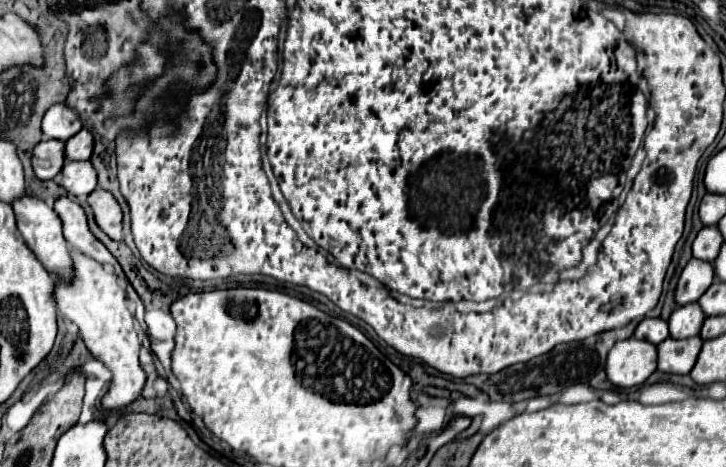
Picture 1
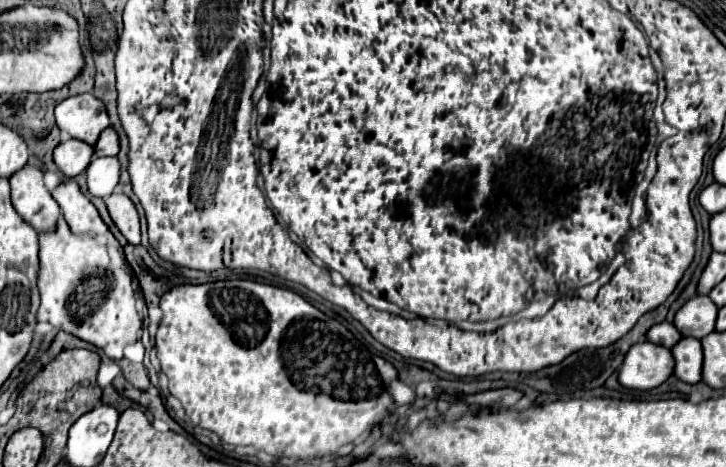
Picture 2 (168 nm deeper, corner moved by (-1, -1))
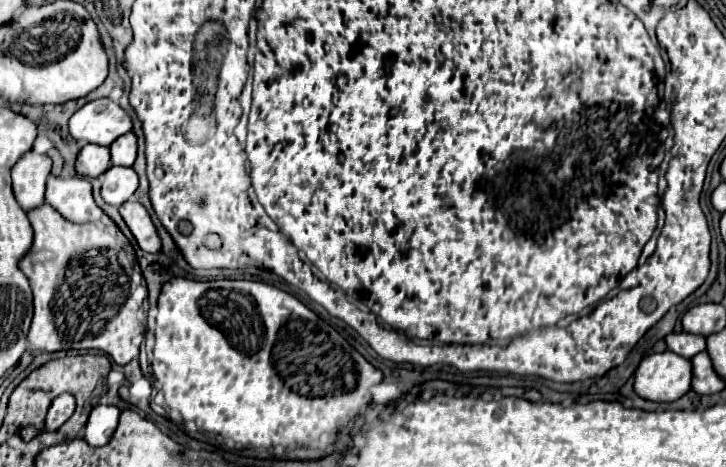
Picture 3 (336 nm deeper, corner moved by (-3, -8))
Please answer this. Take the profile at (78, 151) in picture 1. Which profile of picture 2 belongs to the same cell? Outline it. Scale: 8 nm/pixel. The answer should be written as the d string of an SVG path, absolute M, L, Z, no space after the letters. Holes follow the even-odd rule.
M112 127L104 129L102 135L100 135L100 139L98 139L98 143L94 145L94 151L96 151L96 153L94 153L96 157L102 157L102 155L112 155L112 157L116 157L116 155L120 153L118 133L116 133Z

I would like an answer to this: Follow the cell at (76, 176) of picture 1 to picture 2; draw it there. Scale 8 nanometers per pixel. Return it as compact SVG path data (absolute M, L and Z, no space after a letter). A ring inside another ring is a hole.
M92 157L86 169L88 189L94 197L110 197L120 181L120 163L116 157Z

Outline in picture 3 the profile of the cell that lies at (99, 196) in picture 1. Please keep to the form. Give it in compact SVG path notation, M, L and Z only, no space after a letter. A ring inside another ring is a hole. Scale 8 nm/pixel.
M128 200L120 206L120 216L124 218L126 226L130 228L130 232L134 234L138 246L144 252L160 252L160 238L156 234L156 228L150 220L150 214L146 212L146 208L136 202L136 200Z

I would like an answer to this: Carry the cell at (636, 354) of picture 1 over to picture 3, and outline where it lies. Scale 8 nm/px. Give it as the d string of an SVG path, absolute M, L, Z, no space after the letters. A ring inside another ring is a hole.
M672 352L646 356L634 372L634 392L654 402L674 402L690 390L692 364Z

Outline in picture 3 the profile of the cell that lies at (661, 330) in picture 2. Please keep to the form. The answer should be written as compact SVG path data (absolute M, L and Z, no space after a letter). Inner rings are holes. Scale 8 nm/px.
M672 332L672 334L668 334L664 340L666 340L668 350L672 350L672 352L684 356L684 358L692 358L694 354L706 350L706 346L704 346L706 340L700 338L700 336L696 336L696 334L686 334L686 332L674 334L674 332Z

